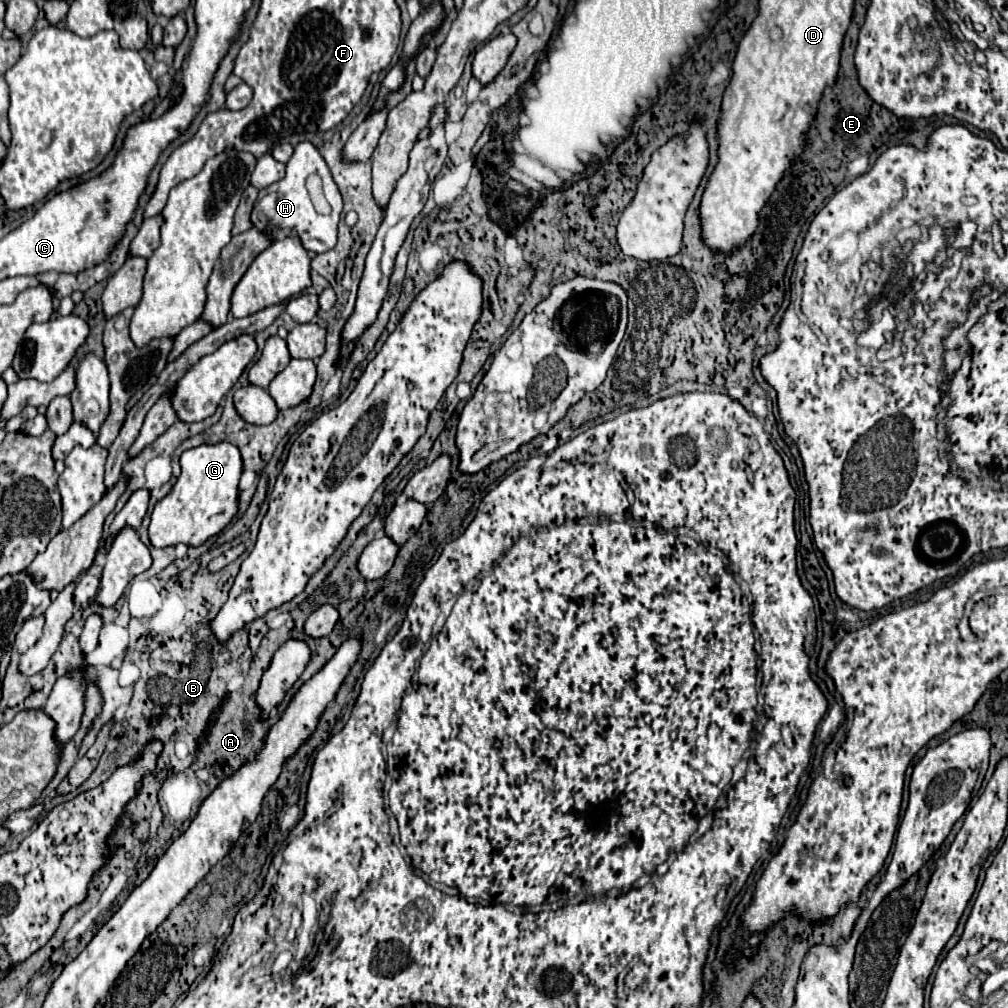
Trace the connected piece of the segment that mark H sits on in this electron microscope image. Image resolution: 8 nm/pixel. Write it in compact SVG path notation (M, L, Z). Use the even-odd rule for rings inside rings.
M305 140L305 142L299 142L295 146L295 152L287 162L285 178L259 192L259 198L257 198L257 204L253 208L251 220L253 220L255 226L259 224L261 230L263 228L269 230L275 240L285 238L285 236L299 236L309 252L321 254L321 252L331 250L335 246L335 242L337 242L337 224L339 224L341 208L343 208L341 194L337 192L337 186L335 186L335 182L333 182L333 178L329 174L329 168L327 168L325 160L321 158L319 150L311 142ZM311 174L317 174L321 178L323 192L327 194L327 200L329 200L329 206L331 206L329 214L319 214L315 210L311 198L309 198L305 182L307 182L307 178Z

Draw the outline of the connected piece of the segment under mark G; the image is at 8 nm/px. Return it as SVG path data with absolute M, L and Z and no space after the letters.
M229 442L203 444L203 446L197 446L197 448L185 450L181 454L181 476L173 484L171 492L163 500L159 500L155 504L155 508L153 508L151 524L149 524L149 540L151 540L151 544L157 546L157 548L177 546L179 542L183 542L187 546L201 546L211 536L219 534L233 520L233 516L237 514L237 496L239 496L237 486L239 486L241 472L243 472L241 454Z

